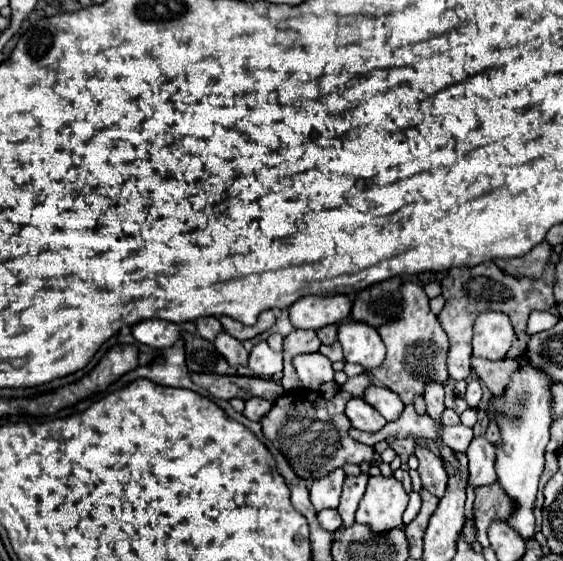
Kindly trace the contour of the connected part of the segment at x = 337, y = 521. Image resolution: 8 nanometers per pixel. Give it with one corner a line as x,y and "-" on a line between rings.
325,510
325,512
319,512
319,522
325,530
335,532
341,526
341,516
337,510

